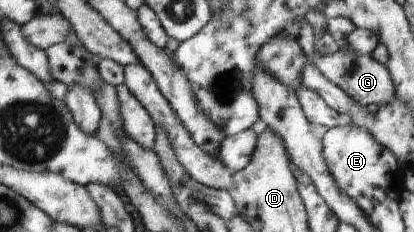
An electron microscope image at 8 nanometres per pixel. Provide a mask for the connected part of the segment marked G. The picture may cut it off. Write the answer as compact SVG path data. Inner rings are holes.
M342 48L331 55L315 52L310 62L320 69L328 80L341 88L363 107L377 104L379 107L390 104L395 97L395 86L385 65L376 62L372 55L359 55L349 49Z

